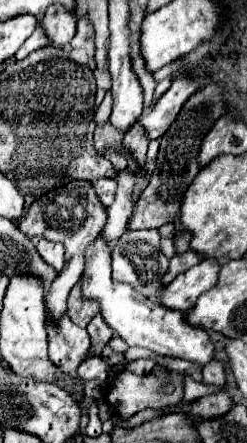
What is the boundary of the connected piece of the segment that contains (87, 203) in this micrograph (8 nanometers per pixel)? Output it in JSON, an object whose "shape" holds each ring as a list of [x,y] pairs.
{"shape":[[[71,180],[69,184],[55,188],[35,200],[29,208],[29,214],[21,220],[19,230],[25,232],[29,238],[43,236],[47,240],[61,242],[65,246],[65,270],[49,284],[45,306],[53,310],[53,314],[63,314],[67,310],[67,296],[71,288],[79,282],[83,268],[85,268],[85,250],[95,242],[107,222],[107,208],[101,204],[99,196],[93,190],[93,182],[89,180]]]}

